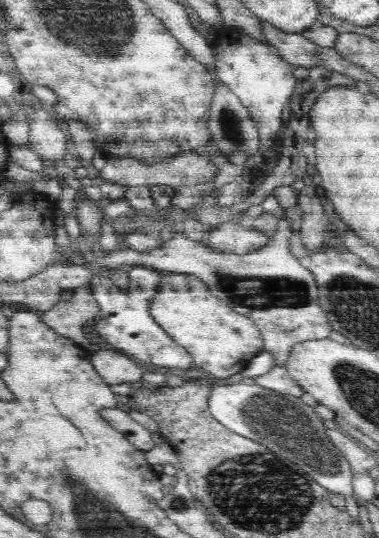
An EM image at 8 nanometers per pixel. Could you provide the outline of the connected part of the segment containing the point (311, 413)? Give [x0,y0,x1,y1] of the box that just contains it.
[208,381,360,521]

